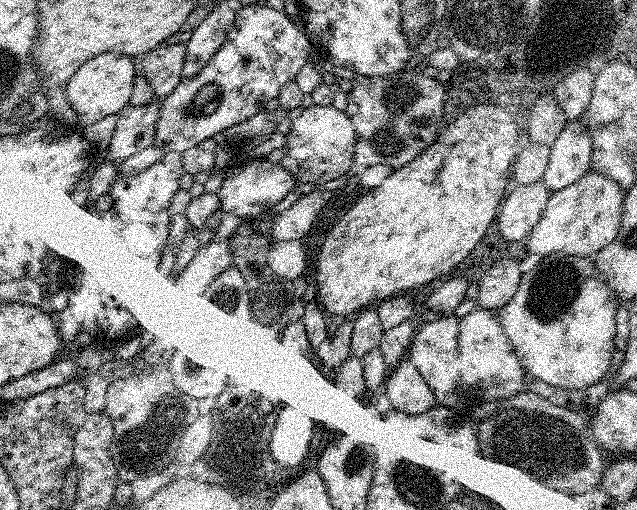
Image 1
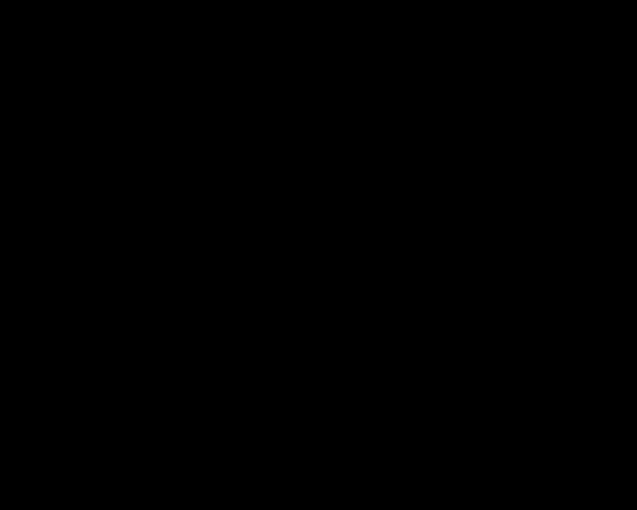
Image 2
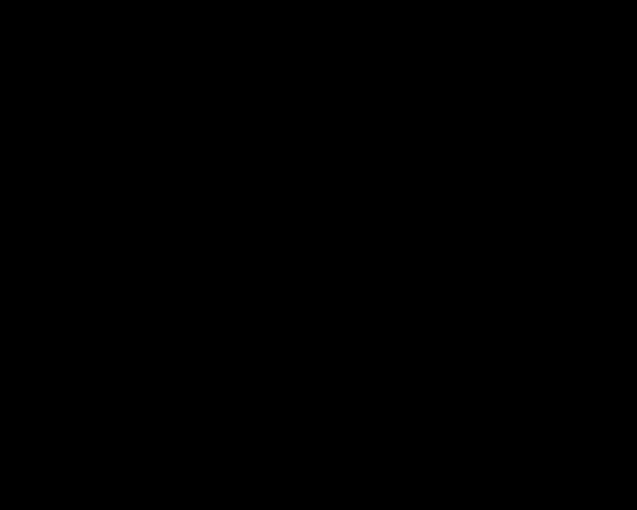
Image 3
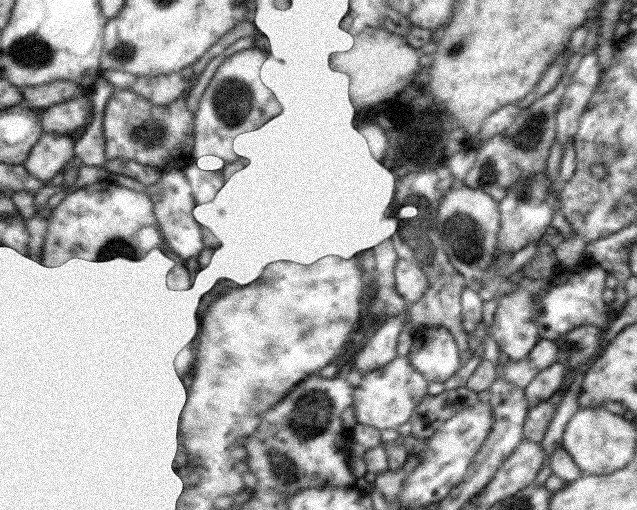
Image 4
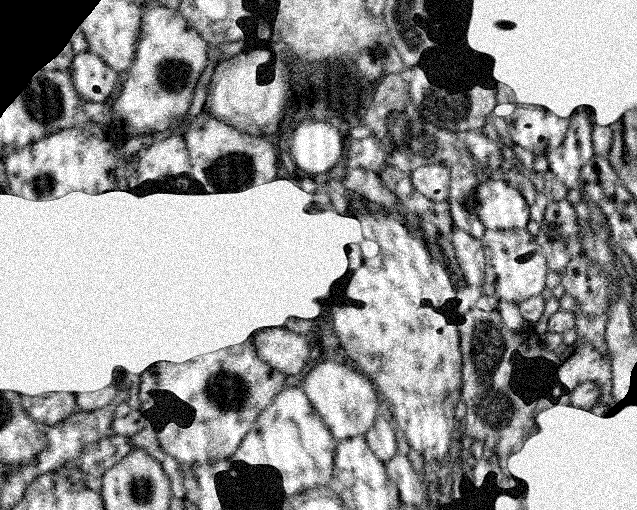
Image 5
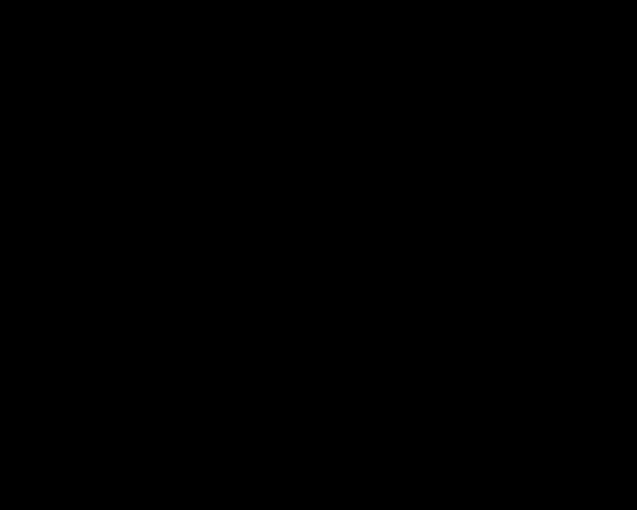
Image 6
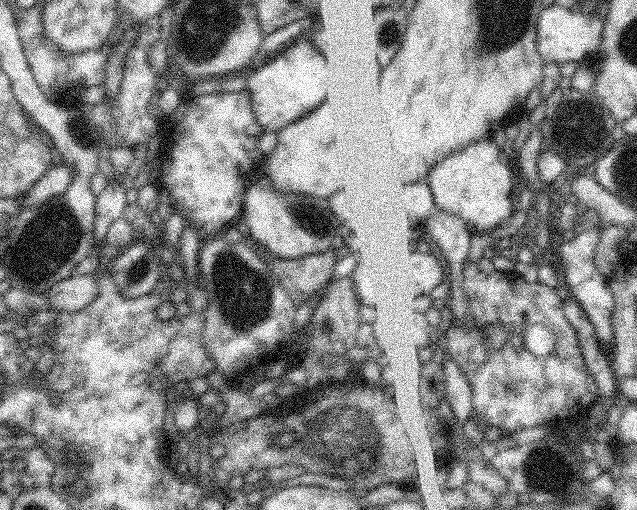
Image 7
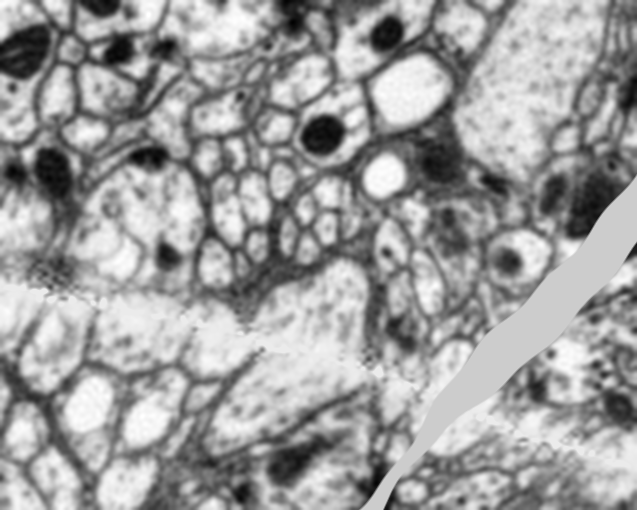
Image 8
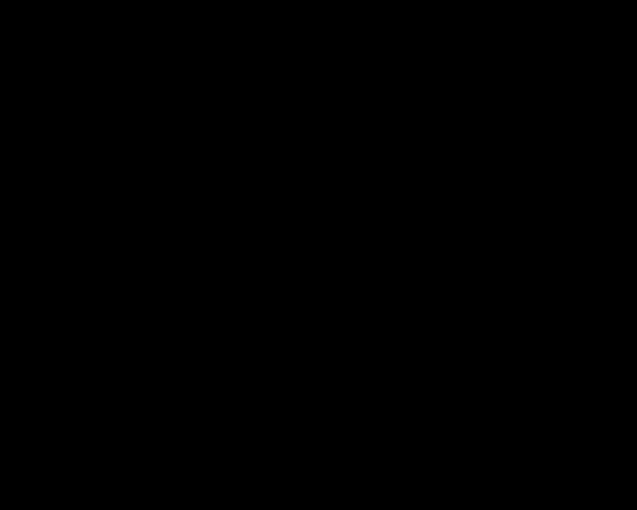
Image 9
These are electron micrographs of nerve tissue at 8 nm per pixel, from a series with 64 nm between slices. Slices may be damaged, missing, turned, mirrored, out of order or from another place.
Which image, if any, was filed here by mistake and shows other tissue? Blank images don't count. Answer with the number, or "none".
7

